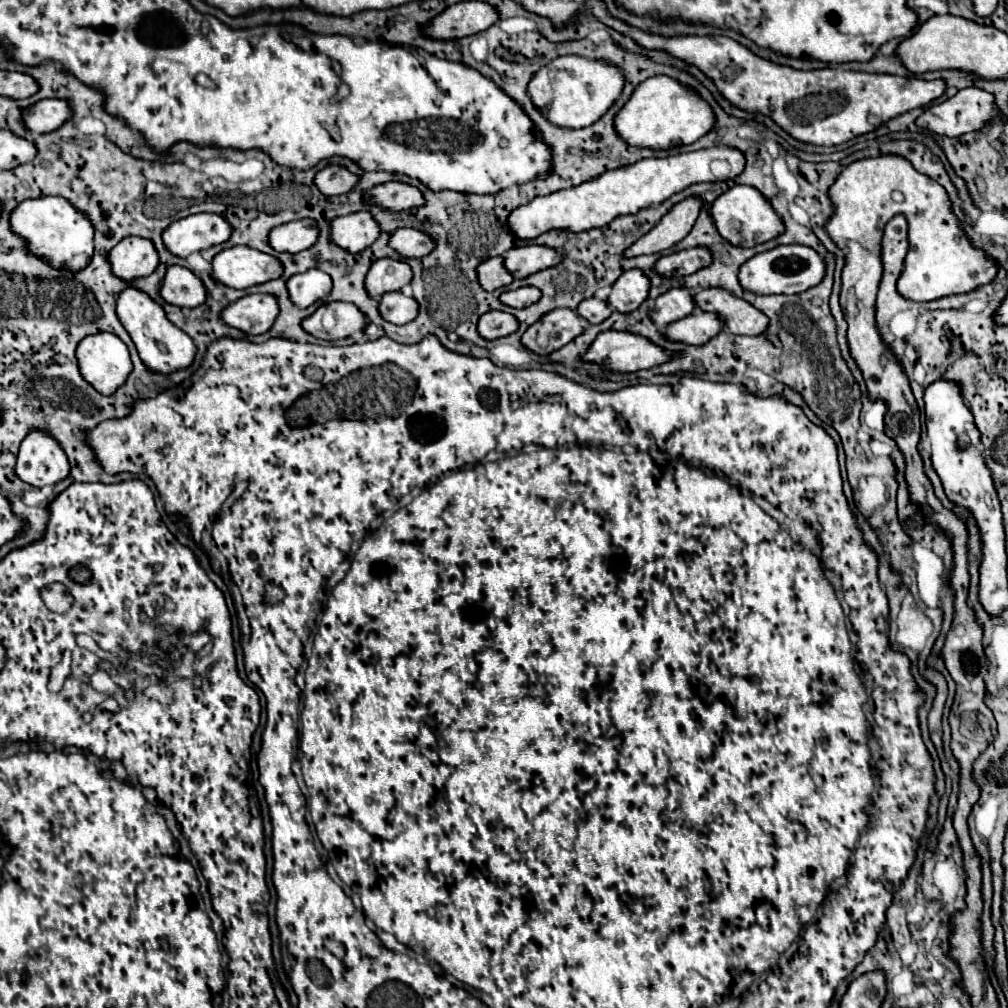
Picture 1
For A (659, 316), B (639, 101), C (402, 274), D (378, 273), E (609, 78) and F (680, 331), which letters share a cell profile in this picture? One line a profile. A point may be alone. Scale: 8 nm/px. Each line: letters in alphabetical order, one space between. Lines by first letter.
A
B
C D
E
F

